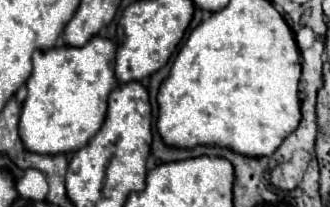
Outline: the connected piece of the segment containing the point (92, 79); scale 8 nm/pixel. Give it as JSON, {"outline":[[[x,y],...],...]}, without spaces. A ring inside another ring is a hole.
{"outline":[[[95,36],[83,48],[51,48],[33,54],[33,72],[27,80],[27,98],[21,108],[19,138],[27,152],[57,156],[77,152],[103,124],[107,96],[115,88],[115,44]]]}

